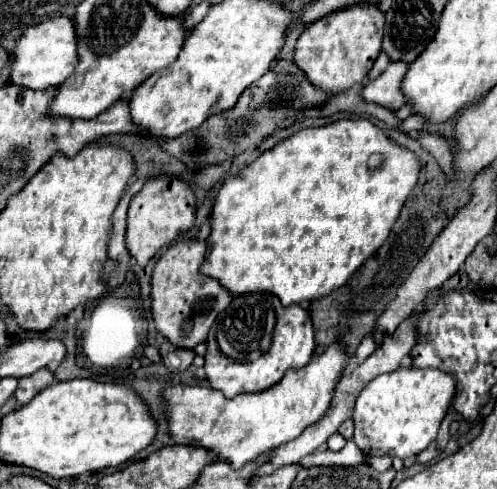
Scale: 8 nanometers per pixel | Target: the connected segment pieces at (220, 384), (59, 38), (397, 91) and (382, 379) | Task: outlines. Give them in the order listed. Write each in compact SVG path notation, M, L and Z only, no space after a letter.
M264 291L236 295L208 333L206 379L212 389L222 391L226 397L264 391L276 385L286 369L304 367L312 359L314 349L314 323L306 309L300 305L284 307L276 295Z
M50 17L24 31L22 39L14 47L14 63L10 83L30 89L46 89L64 83L78 65L78 37L72 17Z
M392 61L378 79L366 83L362 97L386 109L398 111L402 105L406 105L406 95L402 93L400 87L402 87L404 75L408 73L408 67L410 65L404 61Z
M400 367L392 373L372 379L356 399L354 407L354 441L368 455L412 457L424 451L438 435L438 427L446 417L456 391L452 375L440 369Z

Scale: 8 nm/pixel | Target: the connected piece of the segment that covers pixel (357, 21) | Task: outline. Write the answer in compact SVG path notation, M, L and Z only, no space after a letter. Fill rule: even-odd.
M358 3L336 13L328 13L320 21L314 21L296 41L294 61L304 69L312 85L326 93L342 93L366 79L378 53L382 51L386 17L378 5Z

